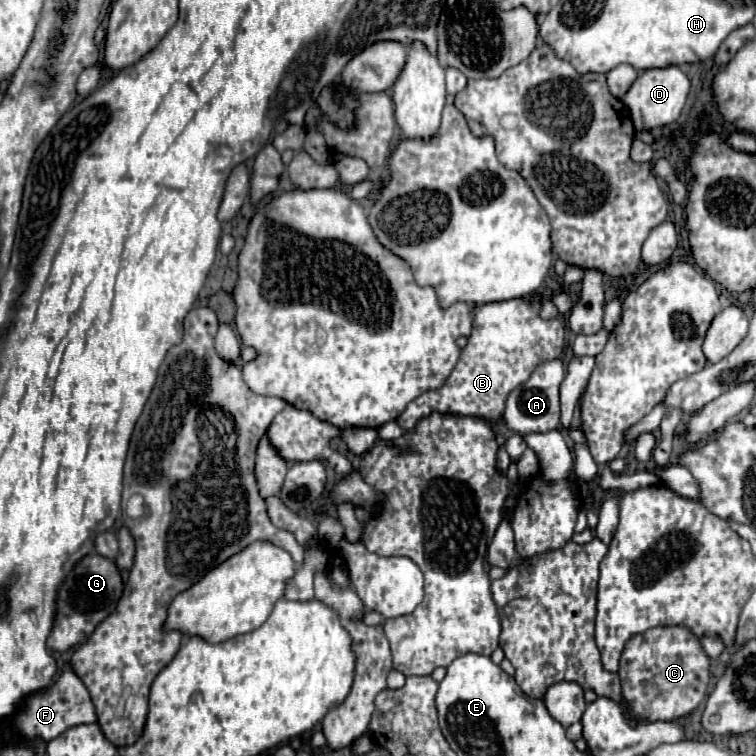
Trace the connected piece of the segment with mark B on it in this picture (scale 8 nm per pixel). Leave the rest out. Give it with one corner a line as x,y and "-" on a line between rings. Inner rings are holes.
509,299
501,303
487,303
479,305
475,309
475,323
473,323
473,333
469,337
467,347
463,349
459,363
455,365
455,371
449,375
447,383
439,391
427,391
427,395
421,395
403,411
403,415
397,419
399,427
403,429
413,429
421,419
441,413
441,415
471,415
471,417
481,417
489,423
499,423
505,413
505,401
507,395
523,385
531,373
535,371
537,365
549,361
549,359
559,359
563,353
565,345
565,325
561,319
543,319
541,317
541,301
529,303
527,299

